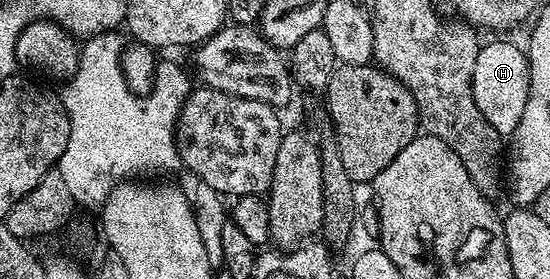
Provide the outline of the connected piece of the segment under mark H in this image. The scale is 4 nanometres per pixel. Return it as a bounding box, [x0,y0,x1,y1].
[473,39,529,137]

